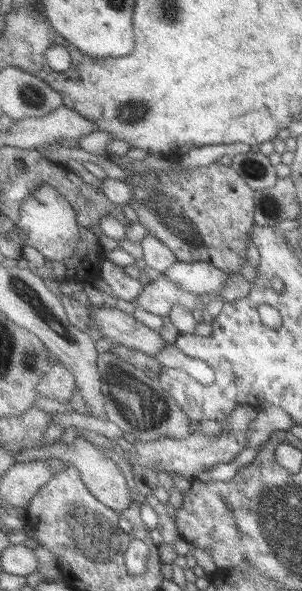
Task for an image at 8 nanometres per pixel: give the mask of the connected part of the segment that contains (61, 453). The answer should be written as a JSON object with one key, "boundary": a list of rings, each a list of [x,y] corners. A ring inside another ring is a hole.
{"boundary":[[[79,437],[71,444],[66,444],[63,441],[56,441],[55,443],[48,443],[37,449],[23,449],[16,453],[17,463],[31,462],[31,461],[47,461],[51,458],[59,459],[64,464],[75,467],[80,474],[84,485],[88,487],[92,495],[103,502],[105,506],[117,512],[123,512],[131,506],[131,493],[127,487],[127,479],[121,473],[119,465],[115,461],[111,461],[107,457],[107,453],[103,453],[99,447],[91,444],[83,437]]]}

